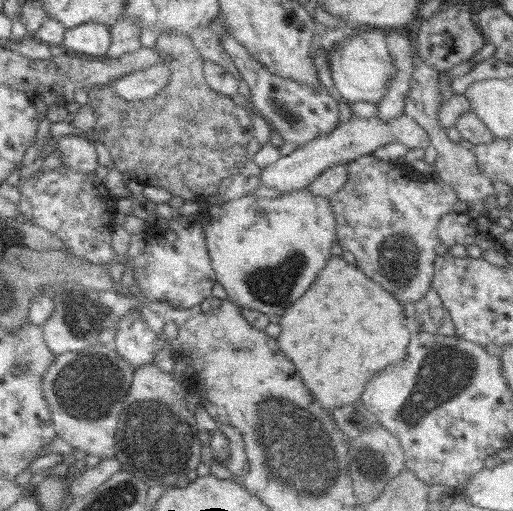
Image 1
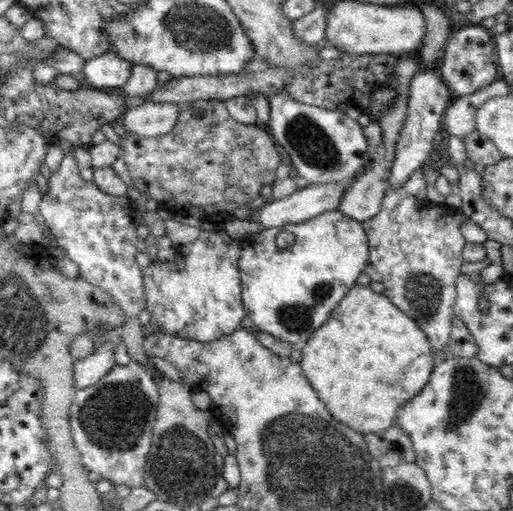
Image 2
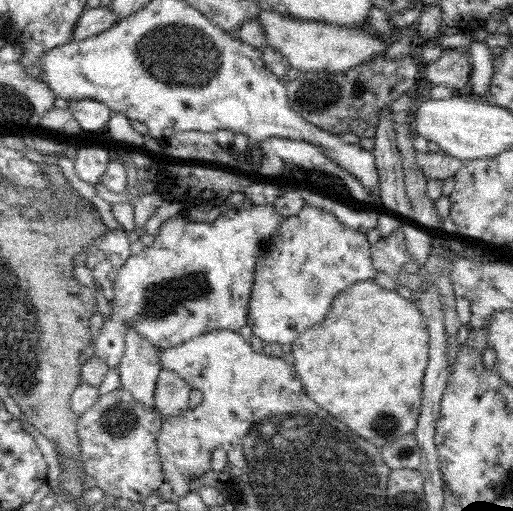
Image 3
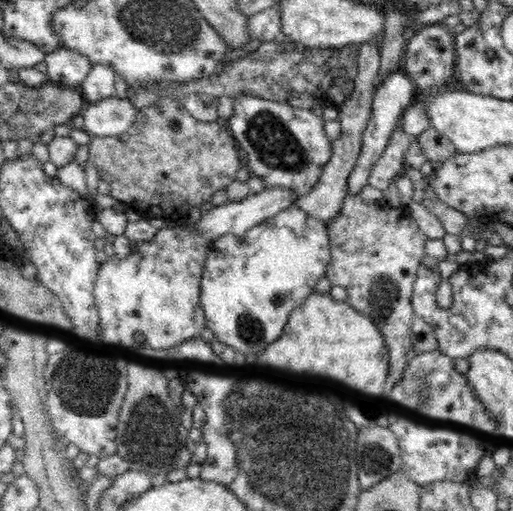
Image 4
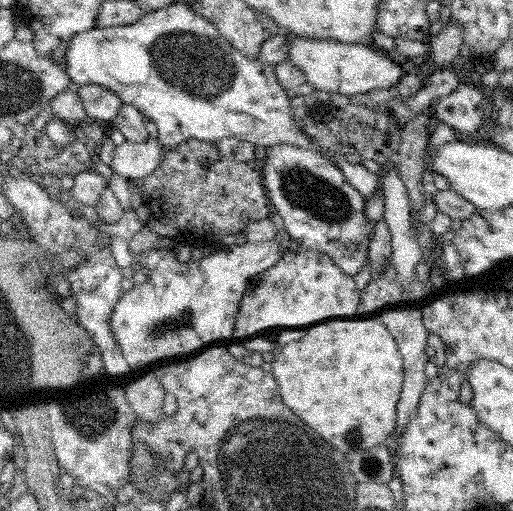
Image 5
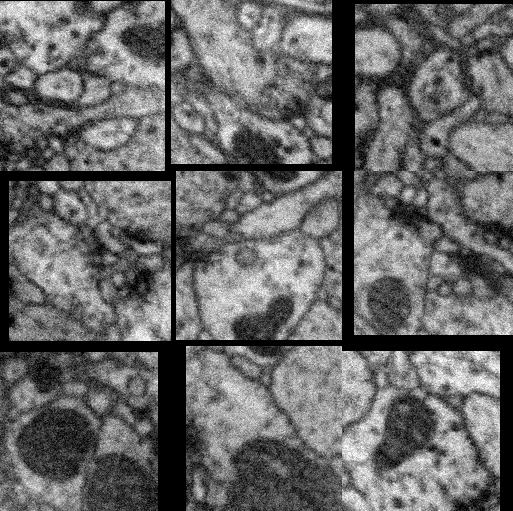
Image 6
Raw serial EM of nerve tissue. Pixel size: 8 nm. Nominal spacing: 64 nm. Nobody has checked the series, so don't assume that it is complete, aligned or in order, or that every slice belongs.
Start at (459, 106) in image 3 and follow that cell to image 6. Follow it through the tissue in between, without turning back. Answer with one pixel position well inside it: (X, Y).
(494, 154)

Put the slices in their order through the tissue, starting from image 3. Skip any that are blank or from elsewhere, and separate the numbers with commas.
3, 5, 4, 2, 6, 1

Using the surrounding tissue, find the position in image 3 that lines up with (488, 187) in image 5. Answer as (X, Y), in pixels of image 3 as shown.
(482, 140)

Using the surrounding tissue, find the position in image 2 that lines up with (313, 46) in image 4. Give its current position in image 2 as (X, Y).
(350, 54)

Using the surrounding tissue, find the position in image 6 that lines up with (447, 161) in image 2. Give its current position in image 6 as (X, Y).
(415, 173)

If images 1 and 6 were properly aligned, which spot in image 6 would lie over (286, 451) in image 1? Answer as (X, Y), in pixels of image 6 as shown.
(280, 501)

